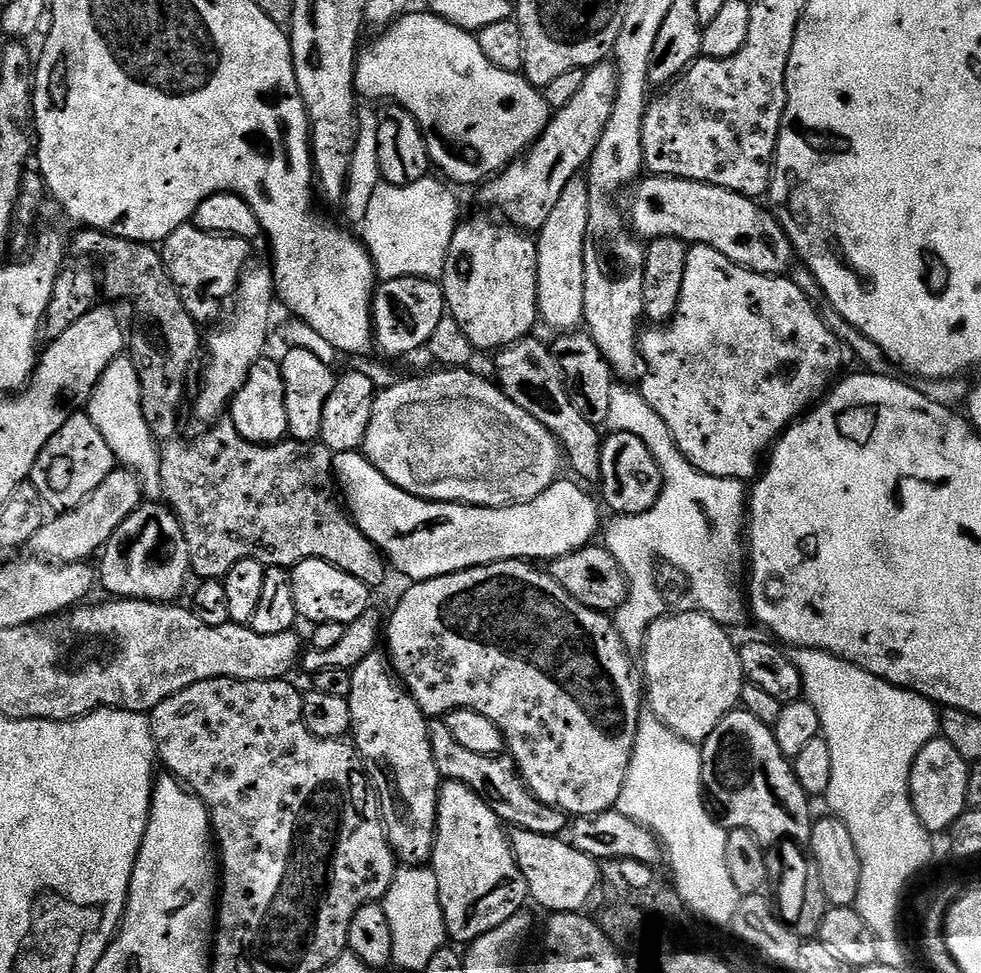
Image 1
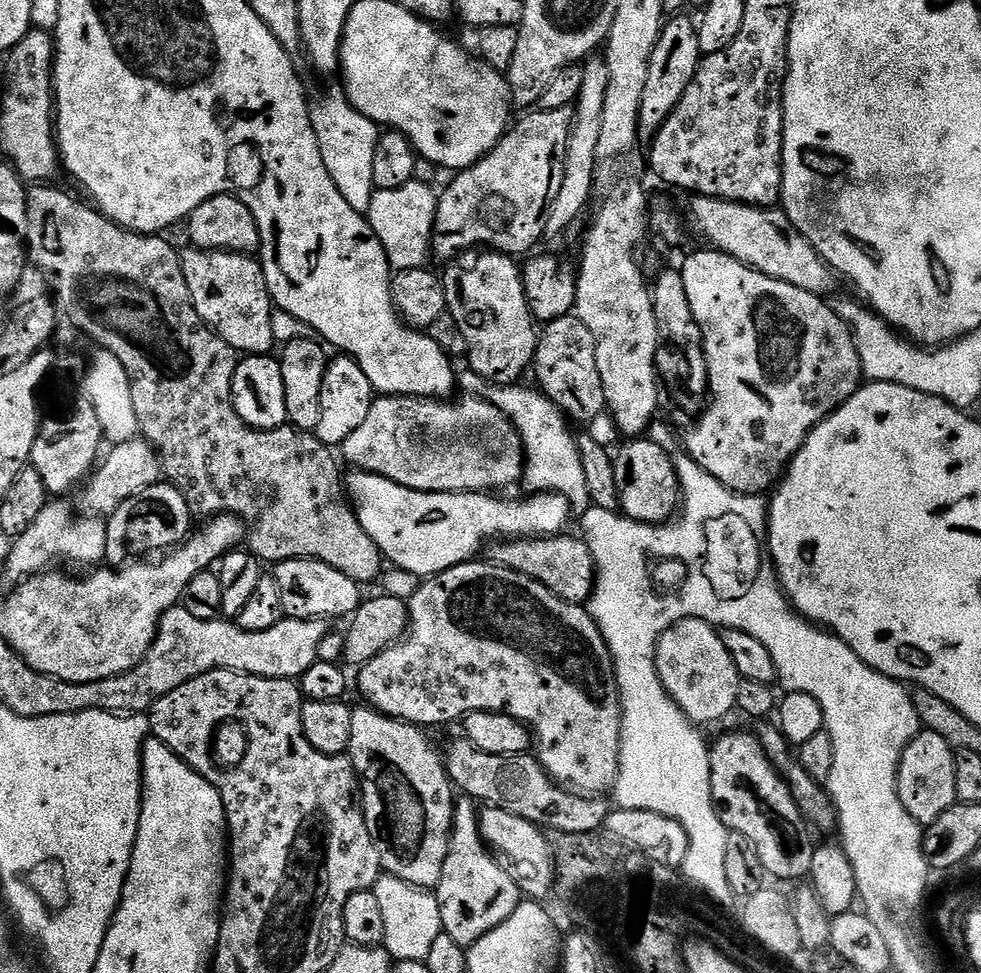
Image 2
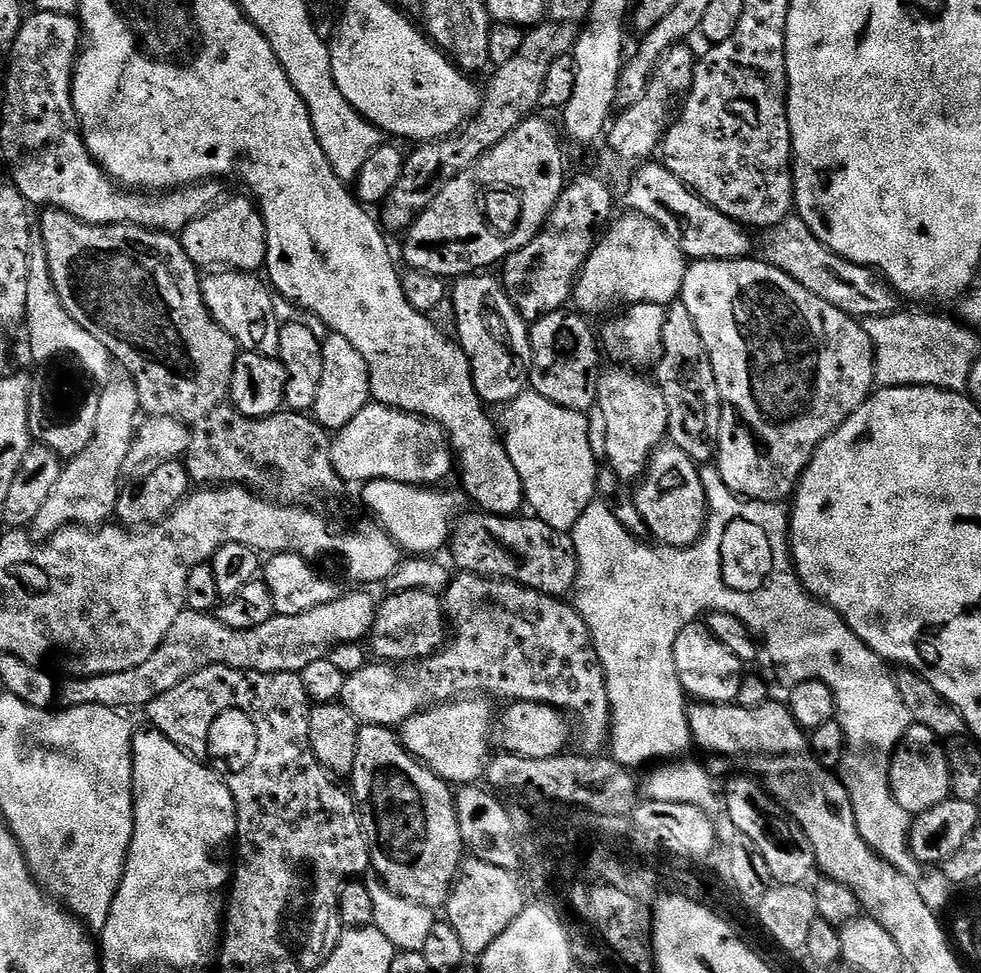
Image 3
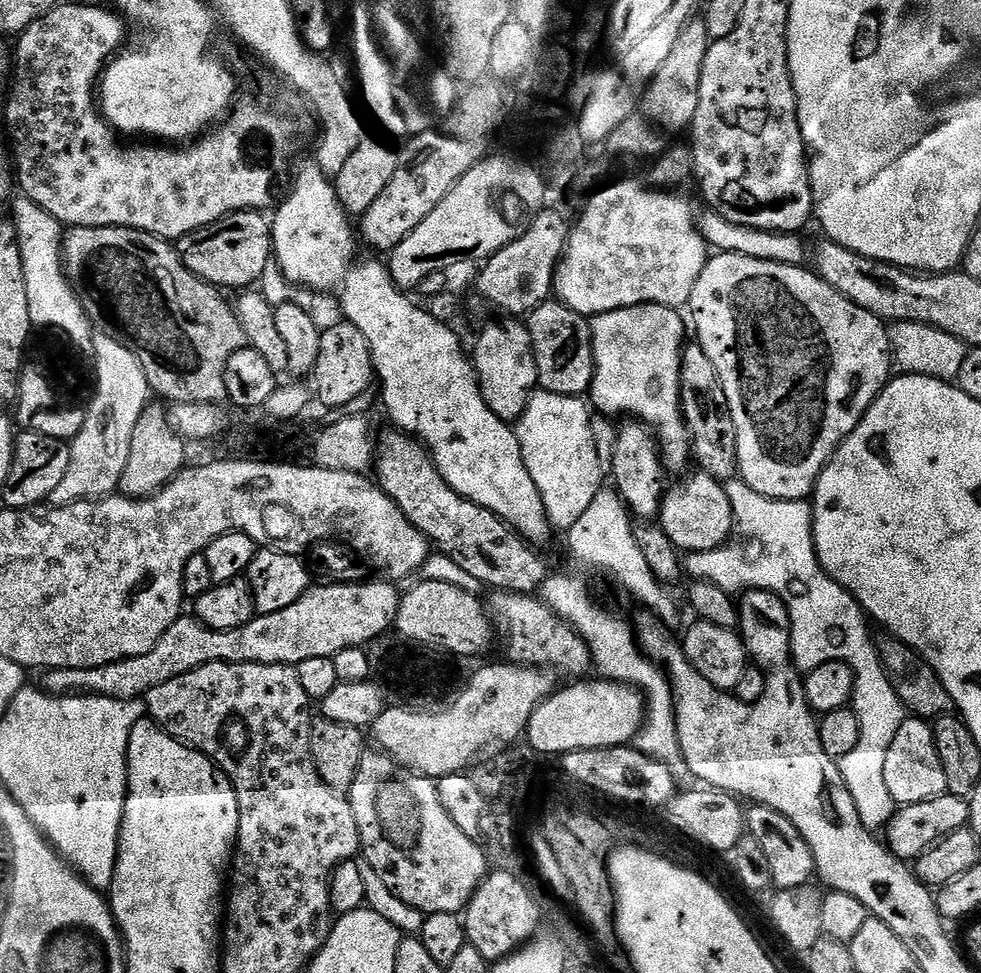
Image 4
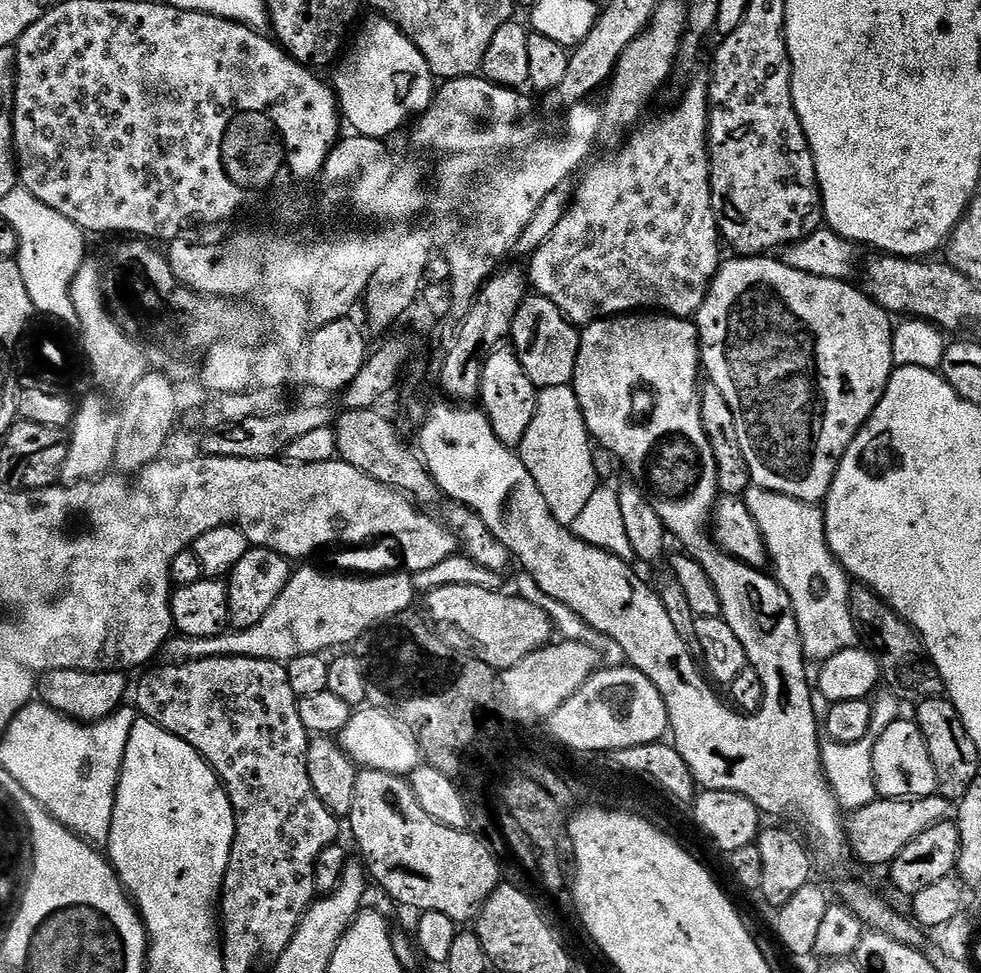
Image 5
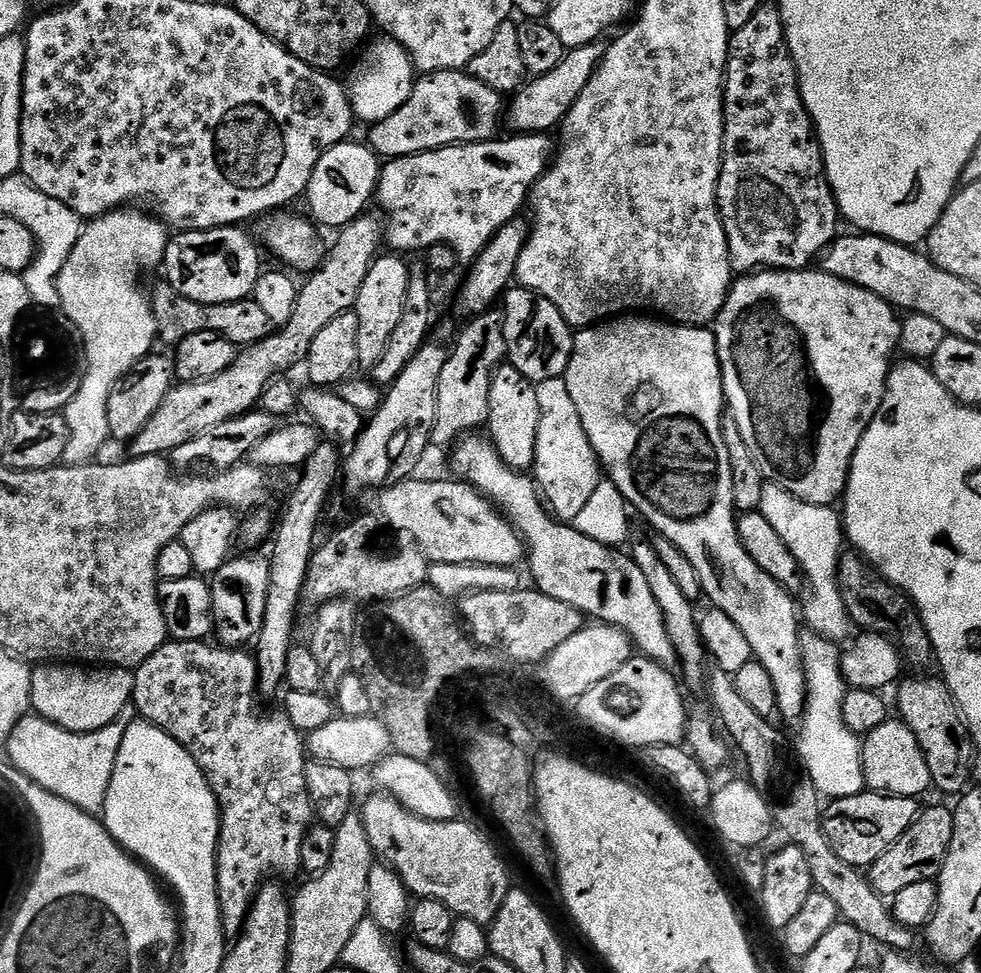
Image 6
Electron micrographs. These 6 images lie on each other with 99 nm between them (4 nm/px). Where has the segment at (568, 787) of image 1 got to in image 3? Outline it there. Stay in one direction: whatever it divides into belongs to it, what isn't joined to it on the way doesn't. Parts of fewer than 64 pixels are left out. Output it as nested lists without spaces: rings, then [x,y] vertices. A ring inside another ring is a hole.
[[[460,572],[451,577],[448,587],[444,589],[442,593],[442,607],[450,625],[451,636],[440,651],[415,662],[400,662],[397,664],[392,662],[369,662],[365,664],[362,670],[358,670],[358,674],[350,674],[344,678],[339,703],[344,704],[346,710],[350,710],[350,714],[354,714],[357,722],[362,726],[369,724],[370,726],[395,729],[397,726],[404,724],[414,714],[423,712],[426,708],[432,708],[435,704],[446,704],[450,700],[471,698],[477,694],[483,694],[489,698],[501,696],[504,702],[525,700],[526,702],[548,704],[551,708],[559,708],[561,712],[567,714],[573,721],[576,719],[580,723],[580,729],[577,732],[575,729],[574,736],[575,739],[576,736],[580,739],[579,751],[581,753],[600,754],[605,751],[606,745],[610,740],[610,729],[612,727],[612,707],[610,706],[610,698],[606,694],[606,674],[602,670],[602,662],[598,658],[598,650],[594,650],[594,642],[592,641],[590,630],[571,603],[555,596],[547,596],[541,592],[523,588],[521,584],[515,584],[512,580],[493,580],[491,576],[476,576],[472,572]]]

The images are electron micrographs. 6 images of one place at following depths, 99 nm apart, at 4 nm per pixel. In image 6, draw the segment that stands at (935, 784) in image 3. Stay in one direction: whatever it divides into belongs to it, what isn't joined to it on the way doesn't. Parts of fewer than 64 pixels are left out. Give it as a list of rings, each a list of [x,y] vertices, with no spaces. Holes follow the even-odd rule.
[[[890,718],[878,730],[863,737],[864,753],[860,761],[864,767],[864,783],[873,792],[884,792],[887,796],[923,797],[924,791],[932,788],[930,766],[926,766],[926,754],[914,738],[914,730],[899,718]]]

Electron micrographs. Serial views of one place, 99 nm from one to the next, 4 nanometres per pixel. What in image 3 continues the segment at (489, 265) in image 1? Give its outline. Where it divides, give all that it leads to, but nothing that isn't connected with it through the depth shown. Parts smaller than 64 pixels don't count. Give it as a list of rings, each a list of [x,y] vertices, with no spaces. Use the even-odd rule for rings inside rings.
[[[473,274],[471,276],[461,276],[451,285],[450,299],[454,306],[454,314],[458,314],[458,330],[456,331],[455,339],[458,341],[460,349],[468,355],[468,361],[470,362],[470,370],[472,371],[472,377],[474,378],[474,390],[480,399],[484,401],[485,405],[493,406],[492,404],[498,404],[497,406],[505,406],[512,402],[512,400],[518,398],[530,384],[530,369],[532,366],[532,333],[530,331],[529,321],[522,318],[522,314],[516,307],[510,302],[510,298],[506,294],[503,283],[499,279],[496,280],[492,274]]]

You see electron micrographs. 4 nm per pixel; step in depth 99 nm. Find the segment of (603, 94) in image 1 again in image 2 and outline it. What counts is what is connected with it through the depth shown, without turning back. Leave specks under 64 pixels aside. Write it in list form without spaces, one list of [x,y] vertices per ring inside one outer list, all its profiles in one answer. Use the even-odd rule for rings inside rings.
[[[559,108],[558,110],[550,110],[549,112],[543,110],[532,110],[524,116],[520,121],[513,123],[508,131],[504,133],[503,138],[494,146],[494,150],[490,150],[481,160],[474,166],[457,171],[456,176],[448,184],[448,189],[443,193],[439,193],[437,202],[436,221],[433,224],[431,255],[440,260],[448,260],[444,262],[452,262],[457,258],[476,249],[491,250],[493,252],[502,252],[506,256],[513,258],[520,258],[523,252],[531,253],[536,243],[540,239],[545,239],[548,230],[548,219],[554,210],[554,202],[558,202],[558,190],[562,186],[562,178],[566,174],[566,150],[570,142],[572,134],[572,121],[574,119],[574,112],[572,108]]]

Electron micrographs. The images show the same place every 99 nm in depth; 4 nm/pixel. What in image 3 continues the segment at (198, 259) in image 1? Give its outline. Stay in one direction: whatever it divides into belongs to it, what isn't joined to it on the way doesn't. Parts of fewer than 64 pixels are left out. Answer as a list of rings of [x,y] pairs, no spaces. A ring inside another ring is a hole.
[[[216,270],[205,275],[200,286],[202,298],[214,322],[218,322],[218,326],[222,326],[222,330],[226,330],[243,351],[279,357],[282,317],[276,313],[276,304],[272,301],[273,289],[259,275],[235,270]]]

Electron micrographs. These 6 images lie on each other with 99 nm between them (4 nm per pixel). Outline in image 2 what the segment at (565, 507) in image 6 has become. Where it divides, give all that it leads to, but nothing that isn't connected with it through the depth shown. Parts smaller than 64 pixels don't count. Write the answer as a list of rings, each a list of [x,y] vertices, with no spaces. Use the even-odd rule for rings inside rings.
[[[464,368],[457,373],[457,387],[463,395],[476,396],[480,400],[488,400],[492,405],[498,406],[510,419],[523,438],[525,448],[525,469],[523,485],[527,486],[528,492],[539,494],[542,492],[556,492],[569,500],[572,511],[575,515],[582,516],[592,506],[588,496],[589,490],[586,488],[586,474],[583,473],[580,445],[577,437],[572,436],[567,417],[564,416],[560,408],[542,391],[532,388],[522,388],[520,384],[494,384],[489,379],[483,378],[476,371]]]

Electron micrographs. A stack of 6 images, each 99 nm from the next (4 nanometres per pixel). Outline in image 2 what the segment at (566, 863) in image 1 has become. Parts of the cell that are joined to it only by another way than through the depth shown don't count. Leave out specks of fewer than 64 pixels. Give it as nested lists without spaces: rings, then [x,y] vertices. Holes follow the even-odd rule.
[[[485,807],[481,811],[481,839],[500,857],[500,865],[514,878],[521,893],[536,902],[545,901],[553,891],[555,883],[554,853],[547,835],[536,824],[496,807]]]

